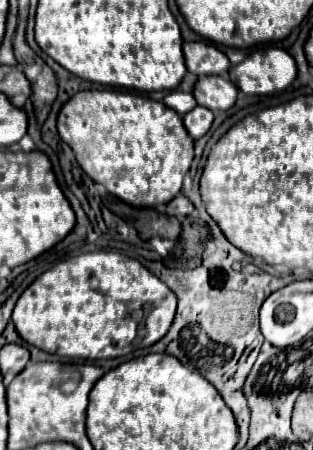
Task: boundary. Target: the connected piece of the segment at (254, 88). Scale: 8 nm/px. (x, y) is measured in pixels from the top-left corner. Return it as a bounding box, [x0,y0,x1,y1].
[229,46,297,96]

